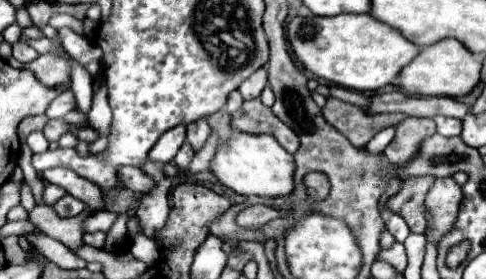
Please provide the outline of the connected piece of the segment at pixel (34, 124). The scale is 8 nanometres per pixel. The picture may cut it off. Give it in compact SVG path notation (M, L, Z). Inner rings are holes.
M45 114L25 118L25 120L19 124L19 130L17 130L19 140L21 140L21 142L25 142L25 138L27 138L27 134L29 134L31 130L43 130L43 128L45 128L45 124L47 124L47 120L49 120L49 118L47 118Z

